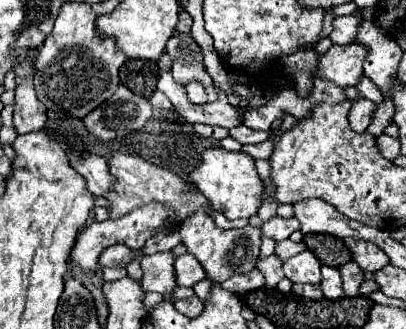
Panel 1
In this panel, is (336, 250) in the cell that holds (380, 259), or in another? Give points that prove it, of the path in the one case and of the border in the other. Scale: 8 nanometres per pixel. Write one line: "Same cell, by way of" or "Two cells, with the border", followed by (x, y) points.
Two cells, with the border (344, 239), (345, 246), (348, 246), (349, 250), (351, 251), (352, 261)

